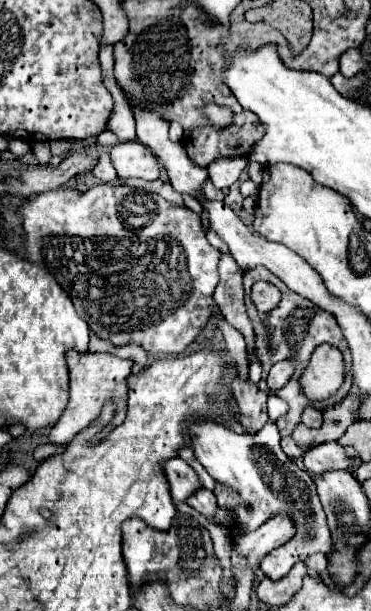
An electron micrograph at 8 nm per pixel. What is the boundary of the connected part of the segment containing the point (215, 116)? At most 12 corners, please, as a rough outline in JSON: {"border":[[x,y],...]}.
{"border":[[205,103],[205,119],[225,129],[233,123],[233,111],[225,105]]}

